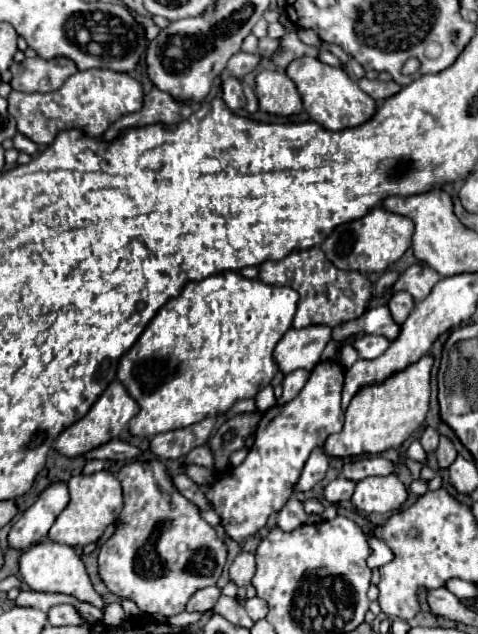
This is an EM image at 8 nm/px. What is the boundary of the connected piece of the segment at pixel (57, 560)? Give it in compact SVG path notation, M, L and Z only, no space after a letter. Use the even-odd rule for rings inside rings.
M43 540L35 546L31 546L29 550L23 552L21 560L19 560L19 570L23 580L29 584L31 590L35 592L59 592L59 594L69 594L81 602L89 602L95 608L105 608L107 604L103 602L103 598L93 590L87 568L83 564L83 560L77 556L77 552L71 546L65 544L55 544L51 540Z

